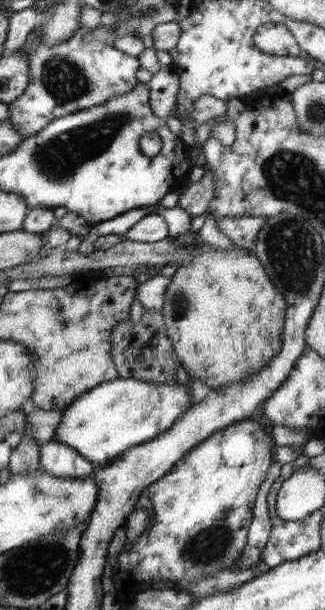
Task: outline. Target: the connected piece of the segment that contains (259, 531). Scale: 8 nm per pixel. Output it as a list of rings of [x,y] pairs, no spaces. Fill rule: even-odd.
[[[278,461],[272,463],[272,467],[268,470],[267,478],[259,487],[253,507],[253,518],[247,531],[247,545],[245,546],[244,556],[238,563],[236,570],[245,570],[254,565],[254,562],[260,561],[259,551],[269,540],[269,532],[271,531],[271,519],[267,509],[267,495],[271,485],[280,475],[280,468],[281,464]]]

